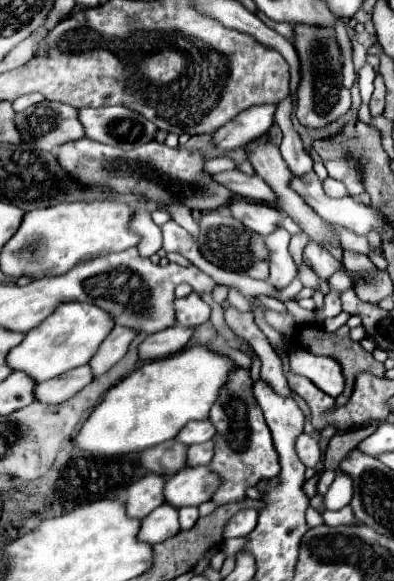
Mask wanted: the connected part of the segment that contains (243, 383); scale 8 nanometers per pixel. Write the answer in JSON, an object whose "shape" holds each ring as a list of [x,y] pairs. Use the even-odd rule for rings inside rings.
{"shape":[[[237,365],[229,375],[223,391],[219,393],[219,399],[211,407],[209,421],[217,429],[217,433],[213,435],[215,455],[209,467],[221,477],[221,485],[211,499],[215,505],[241,501],[247,497],[245,493],[249,487],[255,487],[259,481],[279,475],[279,461],[271,443],[271,433],[263,419],[263,413],[259,411],[259,403],[255,403],[253,379],[247,369]]]}

